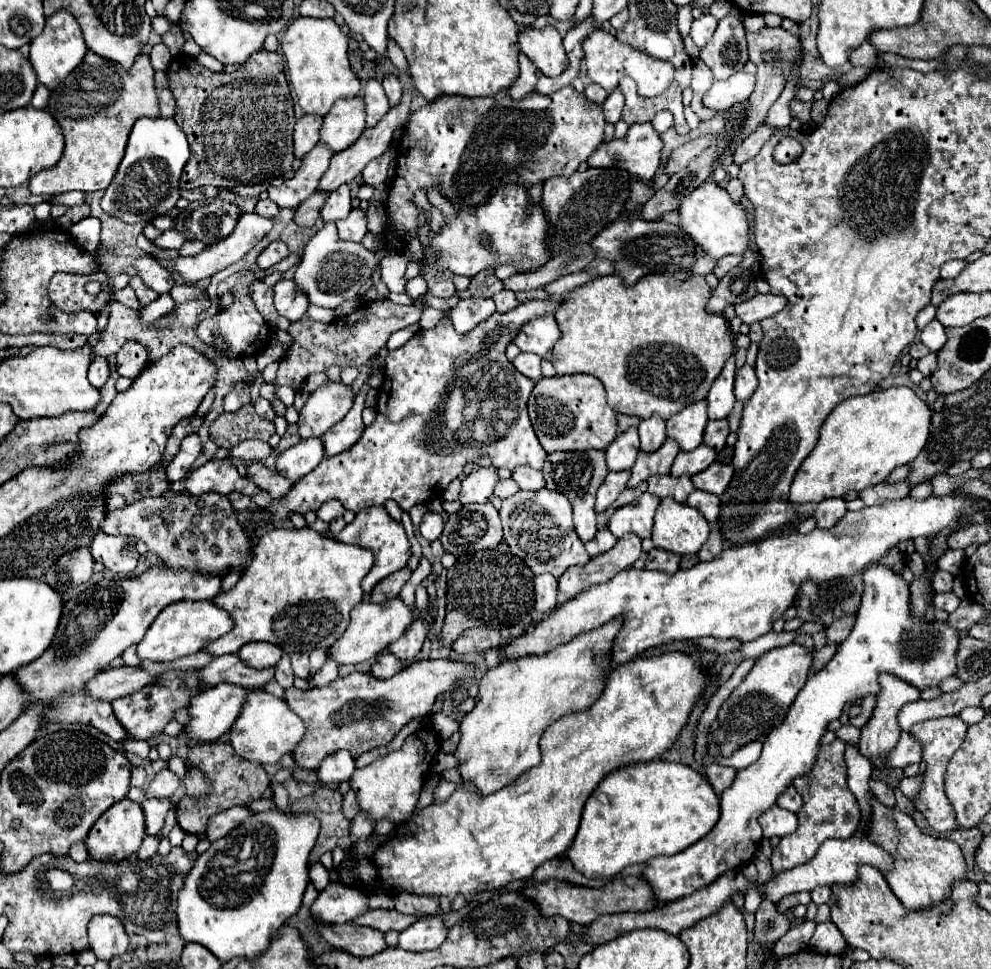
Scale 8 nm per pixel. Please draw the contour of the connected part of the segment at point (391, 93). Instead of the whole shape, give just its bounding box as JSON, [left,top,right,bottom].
[383,74,401,104]

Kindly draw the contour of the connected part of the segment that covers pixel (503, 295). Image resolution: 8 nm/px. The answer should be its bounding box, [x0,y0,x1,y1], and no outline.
[493,290,519,312]

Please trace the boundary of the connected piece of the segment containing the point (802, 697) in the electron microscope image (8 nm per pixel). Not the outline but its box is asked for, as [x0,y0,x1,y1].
[643,564,959,902]

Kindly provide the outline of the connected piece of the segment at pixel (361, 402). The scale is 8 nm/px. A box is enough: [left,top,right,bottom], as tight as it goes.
[323,380,371,456]

